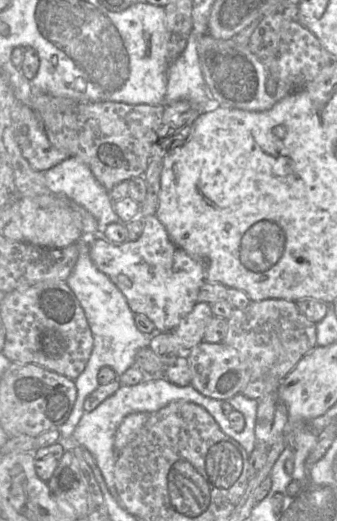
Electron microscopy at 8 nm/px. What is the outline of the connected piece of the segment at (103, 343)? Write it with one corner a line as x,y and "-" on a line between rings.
84,237
76,242
79,248
79,256
66,280
84,310
93,335
94,345
85,370
75,380
77,399
73,410
68,420
59,428
61,433
59,441
63,441
65,446
69,446
73,440
73,433
85,412
84,403
86,398
99,386
98,373
100,369
110,367
116,372
117,376
122,375
132,366
136,366
135,357
137,352
142,348
149,347
152,338
152,334
143,334
139,331
135,324
135,314
130,309
123,293
92,262
90,258
90,240
90,237

